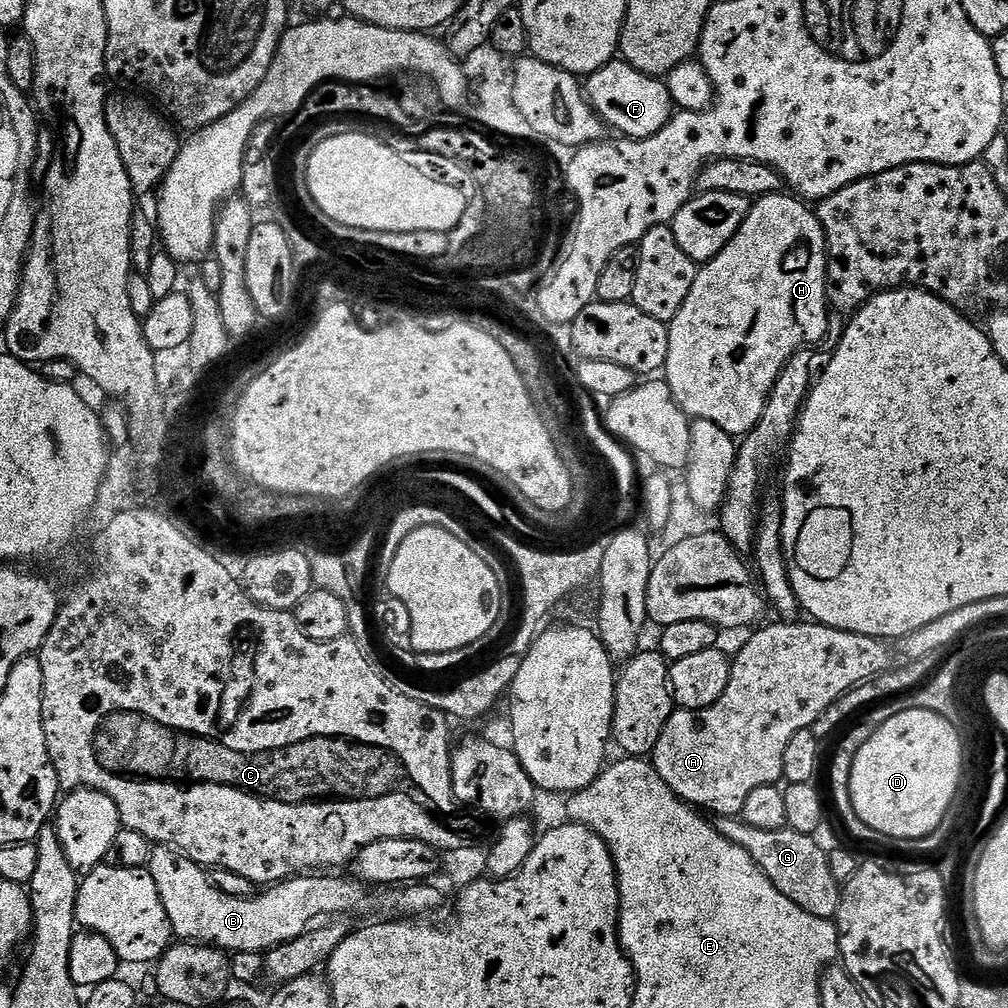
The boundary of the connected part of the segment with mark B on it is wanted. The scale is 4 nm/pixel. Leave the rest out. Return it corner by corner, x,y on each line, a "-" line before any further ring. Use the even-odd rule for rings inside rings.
167,846
153,847
147,869
154,878
154,886
158,886
162,906
166,906
166,918
170,918
173,937
184,942
206,944
229,954
263,954
298,938
321,918
344,918
347,912
368,912
376,904
369,885
355,878
347,880
344,876
336,876
340,874
297,874
257,891
253,897
234,898
222,894
201,865

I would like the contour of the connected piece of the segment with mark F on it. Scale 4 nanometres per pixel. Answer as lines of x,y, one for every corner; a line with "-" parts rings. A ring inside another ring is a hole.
613,58
608,64
603,64
597,72
591,73
586,80
586,95
589,104
604,121
609,129
612,128
613,133
619,134
621,137
629,140
645,140
654,134
658,134
658,130
662,130
674,119
674,105
670,98
670,90
667,83
663,79
655,76
647,76
638,70
634,70
634,66
630,66
622,58

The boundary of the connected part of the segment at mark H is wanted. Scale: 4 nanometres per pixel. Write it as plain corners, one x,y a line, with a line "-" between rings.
795,195
761,196
749,207
738,234
734,234
734,238
730,238
727,246
697,271
694,286
690,286
690,294
686,294
686,302
682,302
682,310
678,310
678,314
668,325
670,350
666,354
666,362
662,369
663,379
667,380
670,390
674,394
674,402
678,402
680,409
689,418
714,422
714,426
722,426
722,430
729,432
732,437
743,438
762,418
768,395
774,390
774,384
778,380
778,376
782,374
783,367
786,366
788,360
805,346
820,344
828,335
829,321
828,243
824,241
824,231
820,225
820,219
803,199
797,198

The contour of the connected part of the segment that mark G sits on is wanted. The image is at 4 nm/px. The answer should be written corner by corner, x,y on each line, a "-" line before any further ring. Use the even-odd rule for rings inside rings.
717,816
714,823
718,834
722,834
722,838
730,838
734,846
742,846
742,850
754,858
762,874
766,874
766,878
770,878
777,890
790,898
790,902
802,906
802,910
806,910
806,914
814,914
814,918
832,920
835,917
840,905
842,884
834,878
828,852
816,841
815,835
807,836
790,827
758,830
758,826
750,826
743,818
734,816

